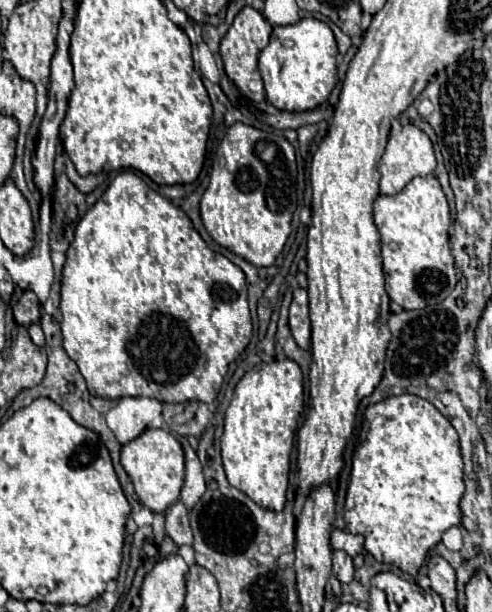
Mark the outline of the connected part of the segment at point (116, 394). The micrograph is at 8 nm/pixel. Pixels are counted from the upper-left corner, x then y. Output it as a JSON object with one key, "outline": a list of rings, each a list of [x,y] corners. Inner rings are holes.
{"outline":[[[133,170],[121,172],[105,190],[105,194],[87,210],[87,214],[81,218],[81,222],[75,228],[75,240],[71,242],[67,250],[67,260],[61,276],[61,332],[63,332],[63,346],[69,358],[79,366],[79,372],[87,380],[87,388],[93,396],[115,400],[123,396],[147,396],[155,398],[159,402],[187,402],[187,400],[201,400],[201,402],[213,402],[221,390],[223,378],[227,374],[229,362],[233,362],[249,344],[251,340],[251,314],[247,308],[247,282],[245,274],[239,266],[235,266],[229,258],[209,248],[209,244],[201,238],[201,234],[193,228],[189,216],[173,206],[167,198],[157,194],[153,188],[149,188],[141,176],[137,176]]]}

